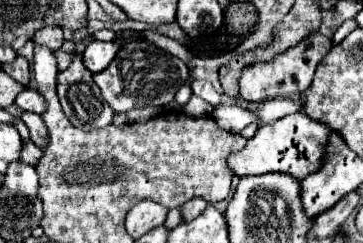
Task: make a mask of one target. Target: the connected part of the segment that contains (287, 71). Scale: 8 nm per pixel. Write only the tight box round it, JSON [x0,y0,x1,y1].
[240,34,332,102]

